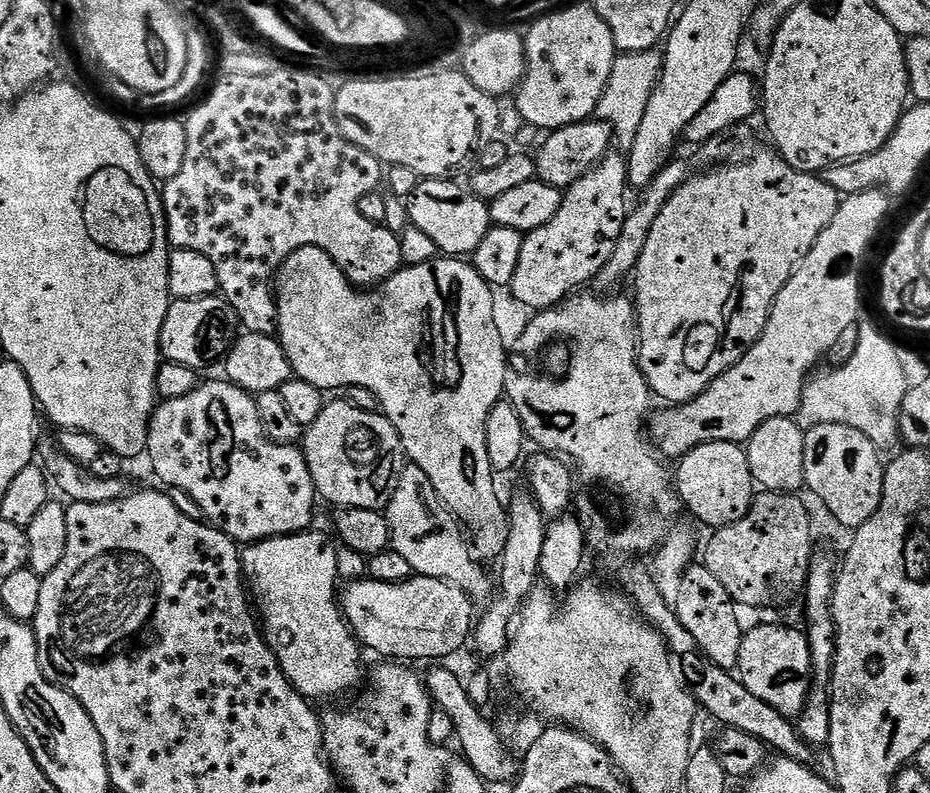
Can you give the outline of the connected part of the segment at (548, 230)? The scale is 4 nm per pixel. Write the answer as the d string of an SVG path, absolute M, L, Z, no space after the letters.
M609 154L604 157L600 163L590 169L582 178L578 178L578 182L574 182L564 192L564 201L562 206L558 206L558 214L554 214L554 218L550 218L550 222L546 222L546 226L542 226L538 230L527 233L522 242L522 255L518 257L518 270L514 274L511 282L512 292L519 302L524 302L526 306L533 310L543 310L553 308L556 304L561 304L563 300L567 300L569 296L579 293L583 284L591 285L596 279L596 275L602 270L602 266L606 266L606 262L610 262L610 254L614 254L614 246L618 242L618 234L622 234L622 226L624 219L627 218L630 211L630 189L628 187L628 162L623 155L615 156Z

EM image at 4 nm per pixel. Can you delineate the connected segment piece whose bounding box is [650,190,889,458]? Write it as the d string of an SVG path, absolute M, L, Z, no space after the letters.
M883 191L863 192L841 199L840 209L834 214L834 222L822 230L818 242L802 258L794 274L782 286L778 298L774 298L766 326L760 340L750 346L748 353L730 370L718 374L690 402L675 406L661 407L661 412L651 417L650 439L664 458L679 458L703 444L710 442L730 442L741 446L747 445L748 439L770 418L795 417L800 408L804 388L810 377L817 371L820 359L851 330L857 327L856 319L860 316L860 263L880 228L880 223L888 216L889 197Z

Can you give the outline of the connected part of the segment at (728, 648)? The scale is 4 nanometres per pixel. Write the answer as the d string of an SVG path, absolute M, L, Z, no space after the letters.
M696 562L679 573L680 585L676 588L674 609L687 633L694 638L699 655L717 664L719 668L735 669L738 662L738 650L742 646L745 629L740 628L738 605L731 594L710 574L703 563Z

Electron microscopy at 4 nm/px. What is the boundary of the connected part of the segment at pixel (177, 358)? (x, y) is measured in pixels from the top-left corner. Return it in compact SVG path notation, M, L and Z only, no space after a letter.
M203 296L193 300L173 299L166 314L166 322L162 322L160 335L160 355L167 362L178 362L182 366L190 366L197 370L208 368L211 364L219 365L227 356L238 335L238 321L236 311L228 305L223 296Z

